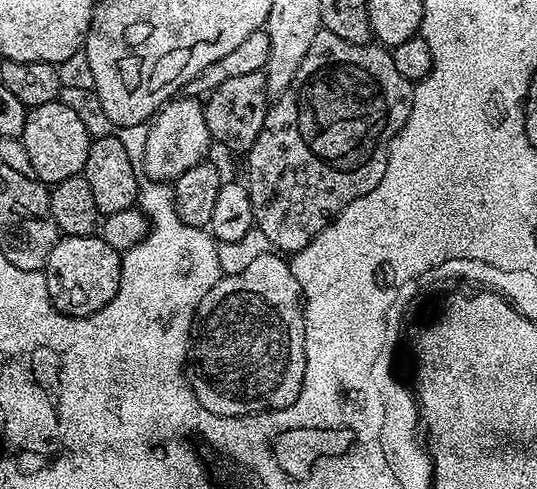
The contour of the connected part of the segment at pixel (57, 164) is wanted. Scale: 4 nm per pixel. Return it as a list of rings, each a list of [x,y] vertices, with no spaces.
[[[61,100],[46,102],[46,106],[27,109],[28,117],[24,123],[22,137],[26,154],[30,154],[30,163],[34,166],[34,177],[45,186],[62,182],[66,178],[81,175],[86,166],[86,154],[90,143],[89,125],[70,106]]]

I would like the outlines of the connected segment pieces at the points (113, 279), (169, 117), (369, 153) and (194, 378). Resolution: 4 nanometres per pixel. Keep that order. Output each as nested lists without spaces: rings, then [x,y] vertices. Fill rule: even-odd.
[[[65,236],[50,250],[48,265],[42,270],[53,306],[64,316],[92,316],[118,294],[121,253],[106,246],[99,236]]]
[[[173,98],[152,117],[148,124],[142,172],[149,180],[174,182],[192,166],[205,163],[208,144],[213,143],[206,126],[204,104],[196,98]]]
[[[325,28],[314,34],[314,42],[310,42],[310,50],[306,50],[306,58],[302,58],[302,66],[294,74],[294,82],[275,97],[254,146],[246,153],[246,187],[254,206],[255,227],[270,238],[277,253],[301,252],[350,202],[362,198],[362,194],[370,194],[382,182],[388,145],[412,113],[413,87],[413,81],[398,74],[387,47],[376,42],[342,42],[338,34],[330,34]]]
[[[275,251],[262,254],[242,274],[221,275],[220,281],[212,287],[210,294],[206,294],[203,307],[200,308],[198,327],[195,329],[195,351],[192,351],[192,364],[186,369],[186,375],[191,379],[191,384],[196,384],[200,396],[198,402],[210,414],[223,416],[253,416],[256,412],[270,412],[274,408],[290,406],[298,398],[304,385],[306,374],[306,338],[304,337],[304,305],[300,294],[300,283],[294,278],[291,263],[283,255]]]

